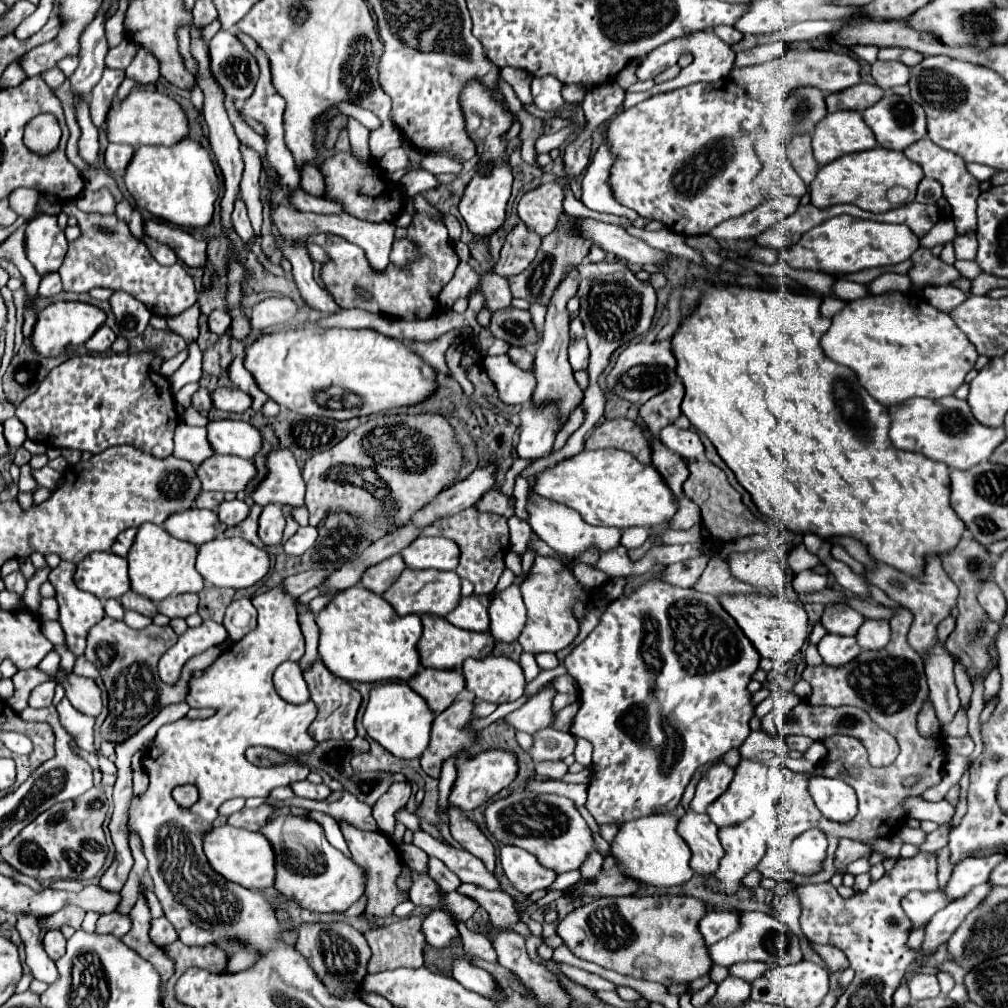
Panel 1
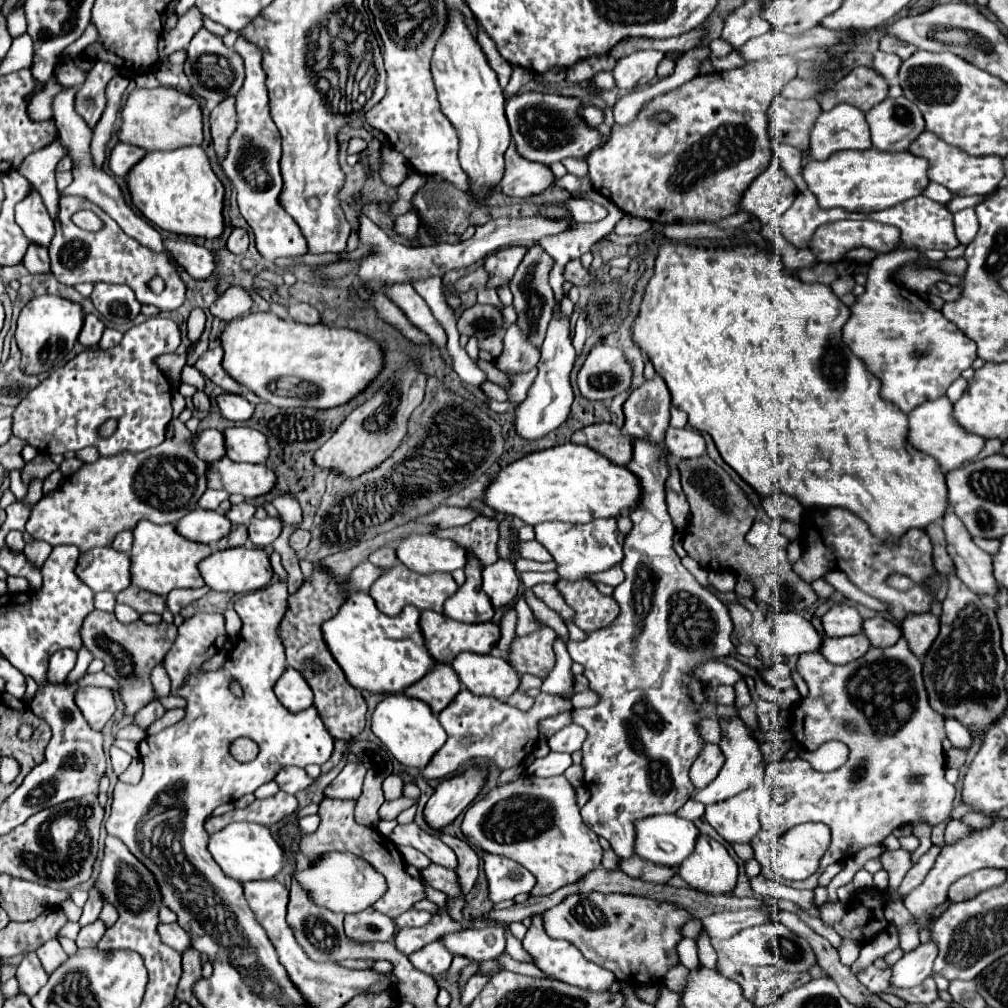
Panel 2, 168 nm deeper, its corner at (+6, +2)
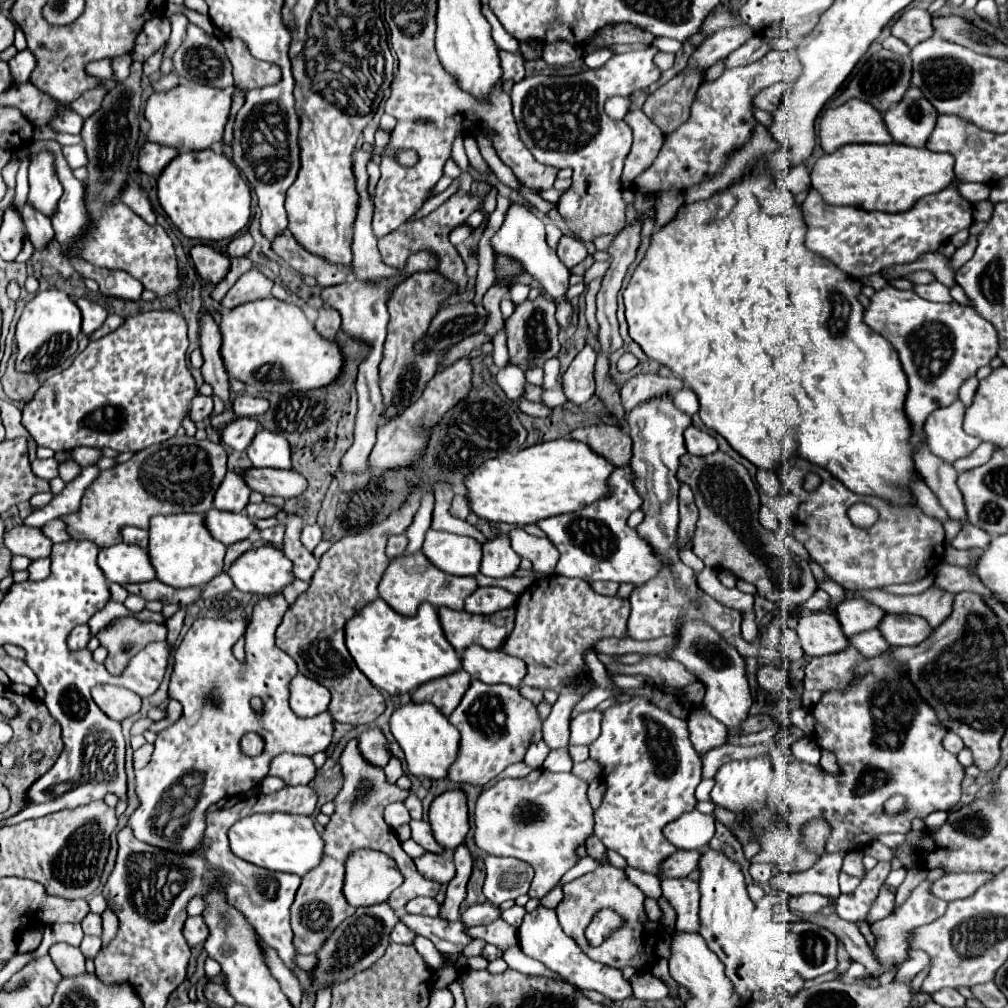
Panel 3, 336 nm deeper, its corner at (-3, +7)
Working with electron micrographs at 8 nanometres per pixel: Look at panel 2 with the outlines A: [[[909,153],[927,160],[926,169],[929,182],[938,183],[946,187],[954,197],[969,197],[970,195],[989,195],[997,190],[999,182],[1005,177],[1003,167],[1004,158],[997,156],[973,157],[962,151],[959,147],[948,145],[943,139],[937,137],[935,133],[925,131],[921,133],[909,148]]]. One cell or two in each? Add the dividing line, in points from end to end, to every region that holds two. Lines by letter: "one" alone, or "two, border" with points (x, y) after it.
A: one

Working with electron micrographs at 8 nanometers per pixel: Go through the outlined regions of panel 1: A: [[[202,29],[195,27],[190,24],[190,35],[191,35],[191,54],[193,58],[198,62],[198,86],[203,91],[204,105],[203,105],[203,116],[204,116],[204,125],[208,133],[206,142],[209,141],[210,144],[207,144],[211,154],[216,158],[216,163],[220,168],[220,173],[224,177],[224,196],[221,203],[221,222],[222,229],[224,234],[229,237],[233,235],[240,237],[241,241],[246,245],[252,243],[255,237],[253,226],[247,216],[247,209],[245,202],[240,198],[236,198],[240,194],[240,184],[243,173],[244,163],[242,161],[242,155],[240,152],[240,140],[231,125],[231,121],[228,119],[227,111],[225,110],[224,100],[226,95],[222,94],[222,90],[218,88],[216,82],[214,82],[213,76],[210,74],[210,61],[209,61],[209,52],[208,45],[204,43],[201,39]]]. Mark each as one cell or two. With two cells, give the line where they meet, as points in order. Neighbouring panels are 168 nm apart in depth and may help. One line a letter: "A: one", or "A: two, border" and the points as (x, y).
A: two, border (236, 198), (233, 202), (230, 217), (233, 234)

